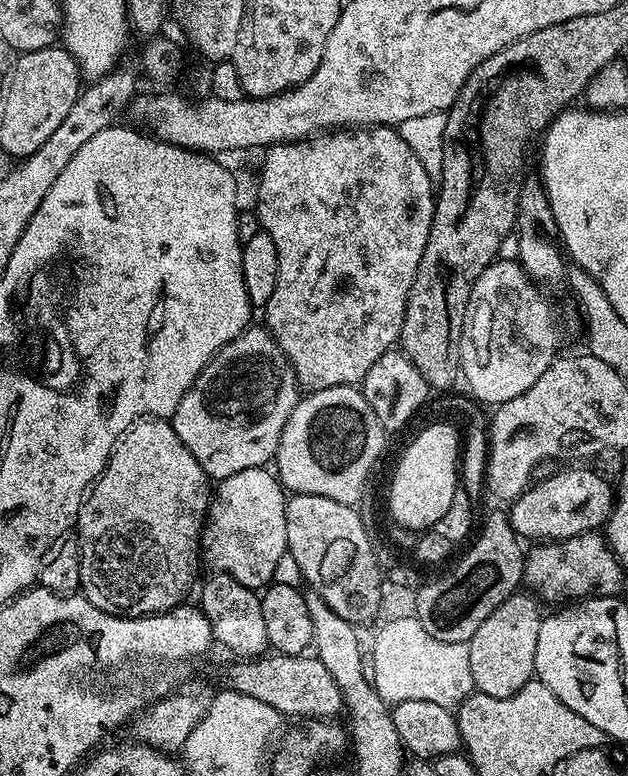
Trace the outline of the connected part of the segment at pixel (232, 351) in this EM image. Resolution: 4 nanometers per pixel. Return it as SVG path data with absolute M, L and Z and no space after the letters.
M259 327L245 328L242 334L238 334L238 338L220 348L192 383L170 418L172 429L178 434L178 438L191 450L194 458L198 459L204 473L216 482L237 474L240 470L263 468L275 457L278 438L282 438L282 426L286 426L286 418L290 418L302 395L292 363L267 327Z

